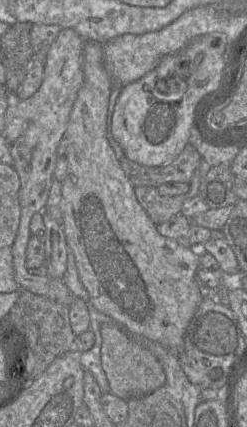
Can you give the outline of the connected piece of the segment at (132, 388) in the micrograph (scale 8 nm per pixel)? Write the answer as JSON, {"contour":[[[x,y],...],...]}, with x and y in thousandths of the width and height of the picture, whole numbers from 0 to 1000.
{"contour":[[[413,759],[409,855],[429,876],[445,920],[518,939],[611,923],[668,902],[672,878],[632,834],[579,815],[474,759]]]}

